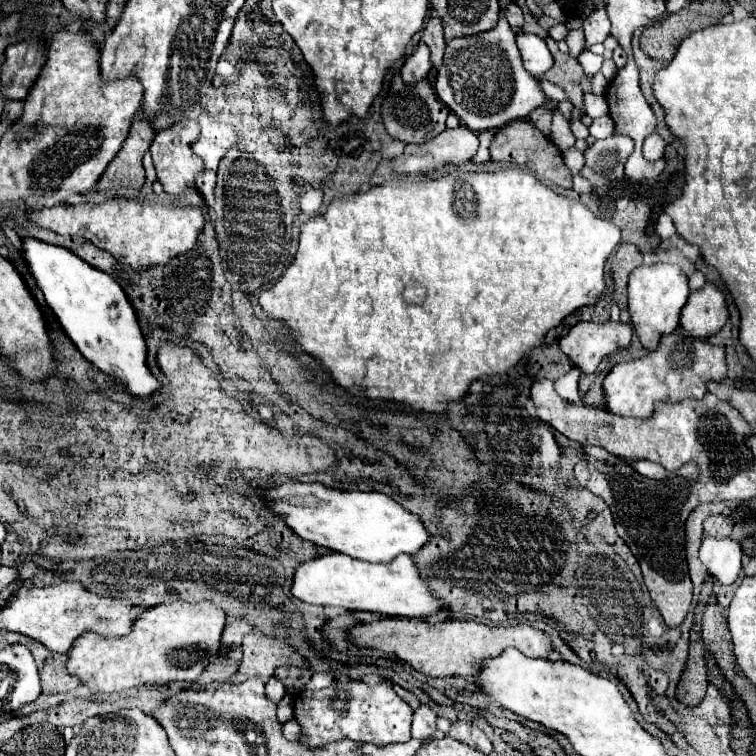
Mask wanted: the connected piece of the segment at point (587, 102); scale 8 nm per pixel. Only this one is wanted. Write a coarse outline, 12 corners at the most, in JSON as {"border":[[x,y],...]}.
{"border":[[586,93],[584,111],[594,117],[608,115],[604,95]]}

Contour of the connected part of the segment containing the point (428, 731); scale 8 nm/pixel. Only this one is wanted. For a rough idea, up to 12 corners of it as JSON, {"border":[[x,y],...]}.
{"border":[[428,705],[414,711],[412,737],[426,741],[436,731]]}

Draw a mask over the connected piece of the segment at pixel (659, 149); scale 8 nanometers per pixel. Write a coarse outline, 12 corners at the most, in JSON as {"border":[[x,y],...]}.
{"border":[[658,133],[644,141],[644,157],[656,161],[664,155],[664,139]]}

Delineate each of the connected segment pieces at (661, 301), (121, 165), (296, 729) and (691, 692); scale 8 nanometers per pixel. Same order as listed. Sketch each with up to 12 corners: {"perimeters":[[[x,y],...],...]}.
{"perimeters":[[[640,265],[628,279],[628,311],[654,351],[674,333],[690,295],[678,265]],[[132,123],[130,133],[94,191],[144,185],[142,157],[154,129]],[[295,719],[282,724],[282,733],[290,741],[299,739],[301,727]],[[700,619],[690,631],[690,657],[676,699],[694,707],[706,695],[708,679]]]}

